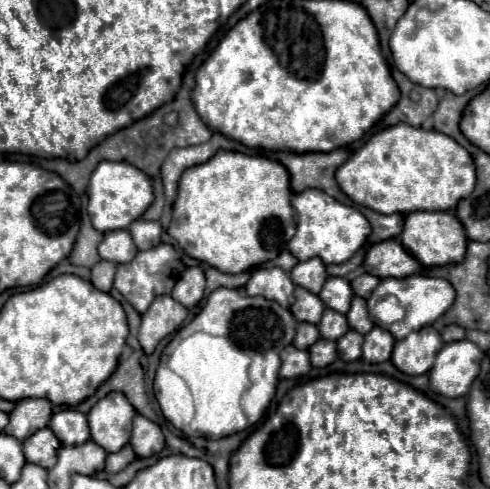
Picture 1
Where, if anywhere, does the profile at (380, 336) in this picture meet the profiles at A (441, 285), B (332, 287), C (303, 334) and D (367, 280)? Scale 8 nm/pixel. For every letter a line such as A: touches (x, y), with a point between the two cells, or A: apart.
A: touches (390, 332)
B: apart
C: apart
D: apart

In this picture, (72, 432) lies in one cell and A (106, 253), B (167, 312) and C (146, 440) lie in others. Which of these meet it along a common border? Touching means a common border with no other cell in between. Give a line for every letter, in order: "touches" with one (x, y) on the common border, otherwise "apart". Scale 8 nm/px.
A: apart
B: apart
C: apart

